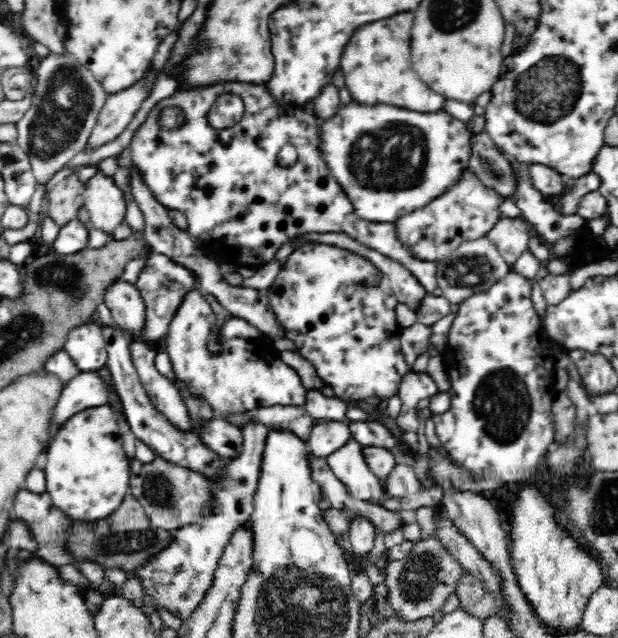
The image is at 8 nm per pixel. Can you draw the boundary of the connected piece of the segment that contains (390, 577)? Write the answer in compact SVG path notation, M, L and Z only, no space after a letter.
M434 533L414 542L412 550L403 559L388 560L384 573L391 608L395 613L407 617L408 621L414 621L420 617L432 617L438 609L442 609L448 596L457 590L458 582L466 571L464 566L448 554Z

